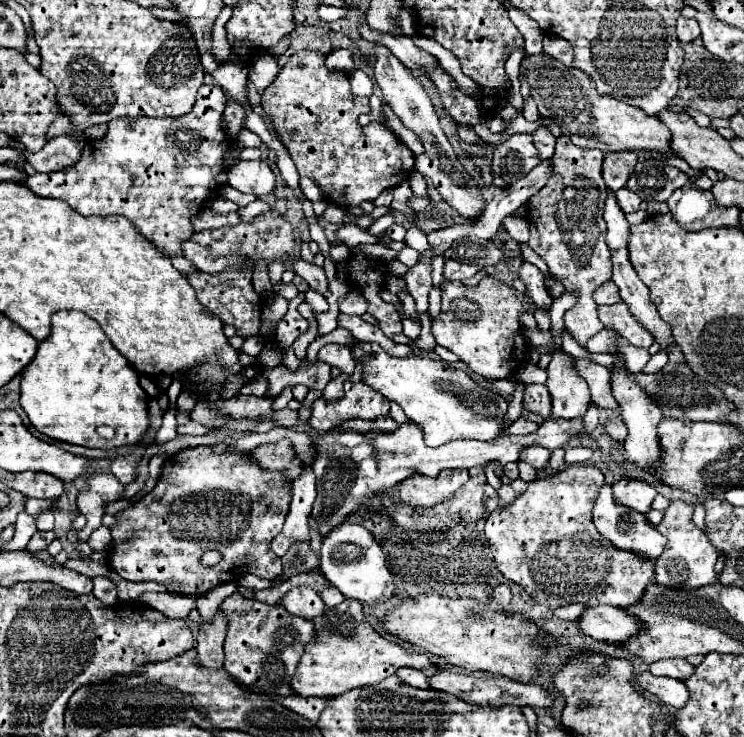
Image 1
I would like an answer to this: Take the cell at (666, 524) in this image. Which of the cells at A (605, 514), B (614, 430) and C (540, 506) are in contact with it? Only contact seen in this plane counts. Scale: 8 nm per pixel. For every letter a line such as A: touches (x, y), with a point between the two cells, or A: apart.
A: touches (664, 545)
B: apart
C: touches (653, 570)

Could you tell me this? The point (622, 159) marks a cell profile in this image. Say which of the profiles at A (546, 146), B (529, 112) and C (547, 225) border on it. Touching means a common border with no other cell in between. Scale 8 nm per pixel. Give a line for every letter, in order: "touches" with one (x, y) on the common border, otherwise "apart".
A: apart
B: apart
C: touches (602, 175)

